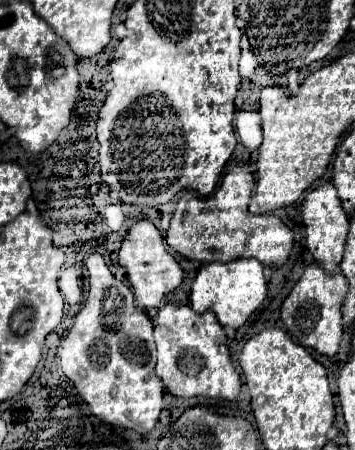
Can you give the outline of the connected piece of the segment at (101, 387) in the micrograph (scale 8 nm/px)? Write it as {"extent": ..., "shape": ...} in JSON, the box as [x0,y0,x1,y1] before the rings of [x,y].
{"extent":[59,254,163,434],"shape":[[[101,254],[87,258],[89,270],[89,298],[83,302],[81,312],[75,316],[75,324],[59,344],[59,362],[65,376],[73,382],[77,394],[89,404],[91,412],[105,424],[129,428],[137,434],[147,434],[155,428],[159,412],[163,410],[163,382],[155,374],[155,342],[153,324],[145,312],[139,312],[133,304],[133,292],[121,280],[117,280],[107,268]]]}

